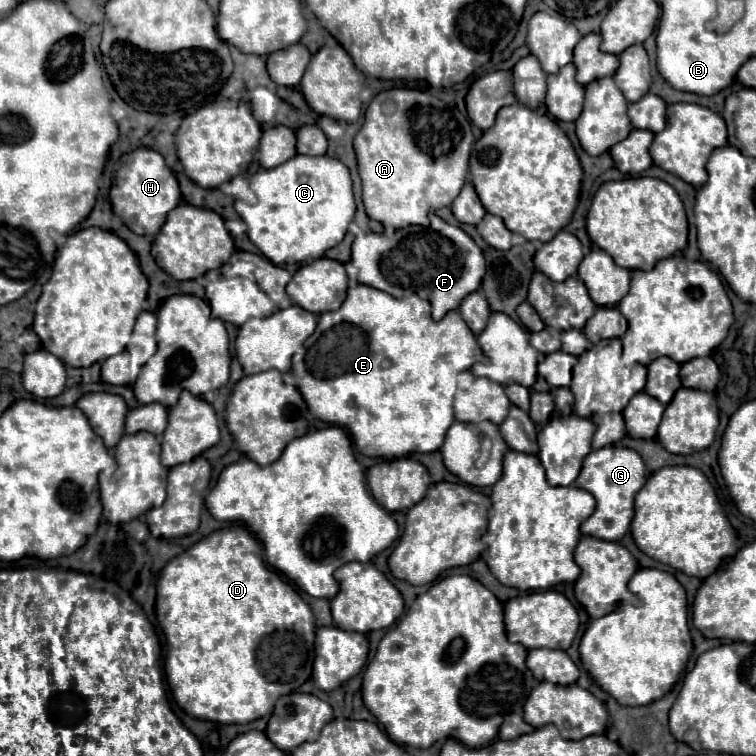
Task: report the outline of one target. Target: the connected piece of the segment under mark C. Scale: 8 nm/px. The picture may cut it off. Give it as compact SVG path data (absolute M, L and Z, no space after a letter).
M296 154L294 158L272 170L258 170L252 176L250 188L256 194L258 202L234 202L234 208L248 226L248 238L252 240L252 244L274 264L296 264L306 262L308 258L320 258L326 250L342 242L348 224L354 220L356 204L350 172L338 158Z

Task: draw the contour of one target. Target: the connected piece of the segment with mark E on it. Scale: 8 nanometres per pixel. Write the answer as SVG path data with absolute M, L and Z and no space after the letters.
M356 284L352 288L348 288L348 296L344 300L344 304L340 306L340 310L334 312L324 312L318 316L318 326L314 330L312 336L306 338L304 346L300 352L296 352L292 356L292 374L296 380L296 388L300 390L302 398L316 420L340 426L344 430L348 430L348 434L352 436L352 442L356 444L358 452L370 458L402 458L406 454L414 454L414 452L436 452L440 450L440 446L444 444L444 434L448 432L448 426L452 426L454 422L454 410L452 410L452 400L454 400L454 392L456 392L456 376L464 370L470 370L474 362L484 362L484 352L480 350L476 336L472 334L472 330L468 330L466 322L460 318L460 312L450 310L442 320L432 320L430 316L430 304L428 300L418 298L416 294L410 298L394 298L388 292L376 290L372 286L366 284Z

